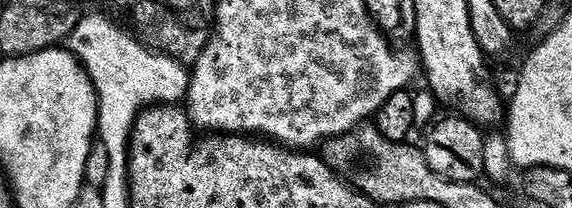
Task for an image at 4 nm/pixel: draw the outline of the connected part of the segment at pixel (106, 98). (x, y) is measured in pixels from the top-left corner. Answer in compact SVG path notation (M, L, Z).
M111 17L84 19L73 32L72 38L76 41L80 39L71 52L80 62L96 92L97 139L100 144L130 144L137 119L145 108L161 103L169 107L178 104L178 62L170 56L146 49L130 30Z

